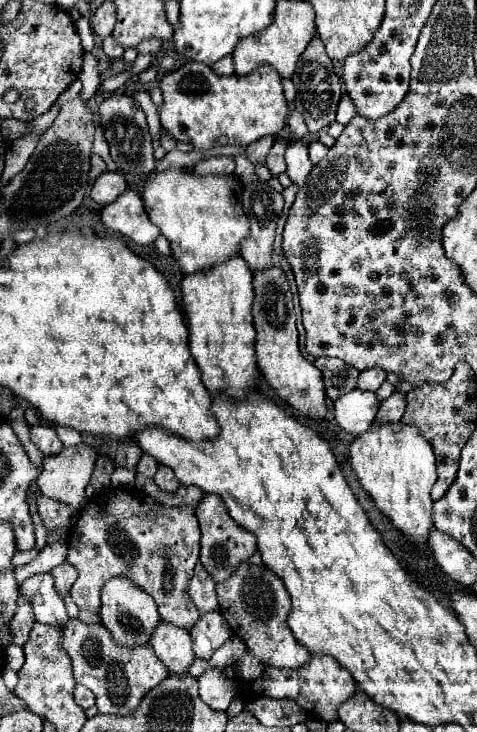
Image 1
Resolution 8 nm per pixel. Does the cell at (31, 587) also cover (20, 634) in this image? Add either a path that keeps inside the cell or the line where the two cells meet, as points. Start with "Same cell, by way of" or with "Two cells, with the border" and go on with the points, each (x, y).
Two cells, with the border (20, 596), (24, 597), (26, 600), (28, 600), (30, 604), (32, 604), (35, 619), (37, 621)

